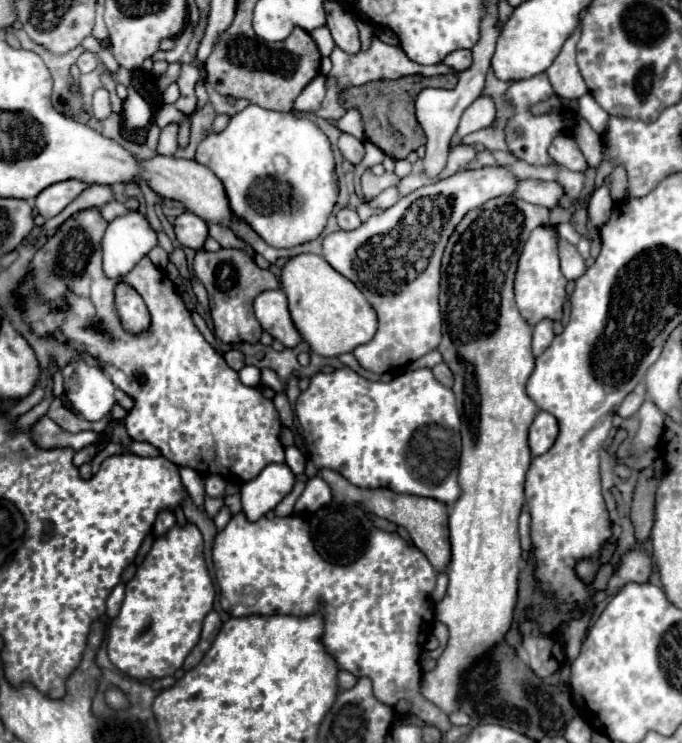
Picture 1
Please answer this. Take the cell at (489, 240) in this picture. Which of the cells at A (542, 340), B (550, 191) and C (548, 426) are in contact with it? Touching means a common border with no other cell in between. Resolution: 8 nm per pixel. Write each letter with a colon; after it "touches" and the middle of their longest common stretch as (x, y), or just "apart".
A: touches (530, 344)
B: touches (530, 202)
C: touches (528, 434)

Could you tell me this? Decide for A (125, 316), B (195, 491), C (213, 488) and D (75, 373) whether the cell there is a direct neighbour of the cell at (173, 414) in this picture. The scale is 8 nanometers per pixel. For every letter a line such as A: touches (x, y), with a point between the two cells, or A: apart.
A: touches (143, 301)
B: touches (192, 468)
C: touches (218, 474)
D: touches (107, 375)

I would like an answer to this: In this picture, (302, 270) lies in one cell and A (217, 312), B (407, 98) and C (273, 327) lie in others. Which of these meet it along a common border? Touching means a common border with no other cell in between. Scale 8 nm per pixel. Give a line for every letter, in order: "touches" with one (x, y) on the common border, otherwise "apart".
A: touches (279, 282)
B: apart
C: touches (290, 315)

